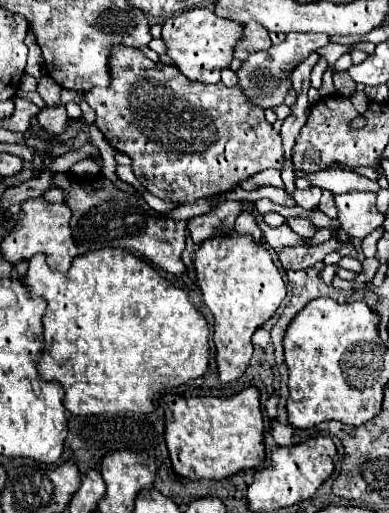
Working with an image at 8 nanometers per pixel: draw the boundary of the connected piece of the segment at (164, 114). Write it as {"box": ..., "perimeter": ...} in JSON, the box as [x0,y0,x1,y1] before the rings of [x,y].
{"box":[86,46,284,204],"perimeter":[[[116,46],[110,58],[112,82],[108,88],[86,92],[86,102],[96,112],[96,126],[118,152],[132,158],[134,176],[154,196],[174,204],[194,204],[200,198],[210,198],[236,188],[242,180],[266,168],[284,168],[282,138],[264,120],[264,110],[248,102],[242,90],[226,88],[222,82],[204,84],[190,82],[176,66],[154,64],[140,50]]]}

